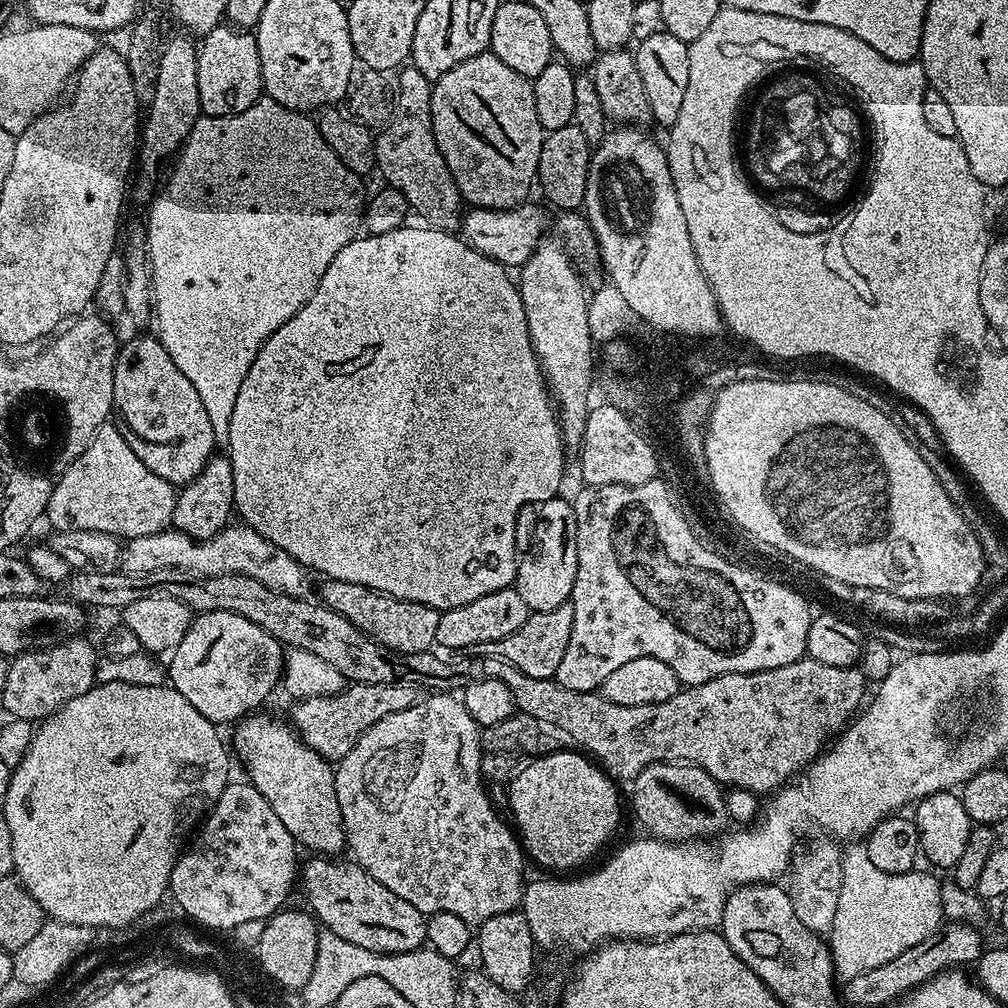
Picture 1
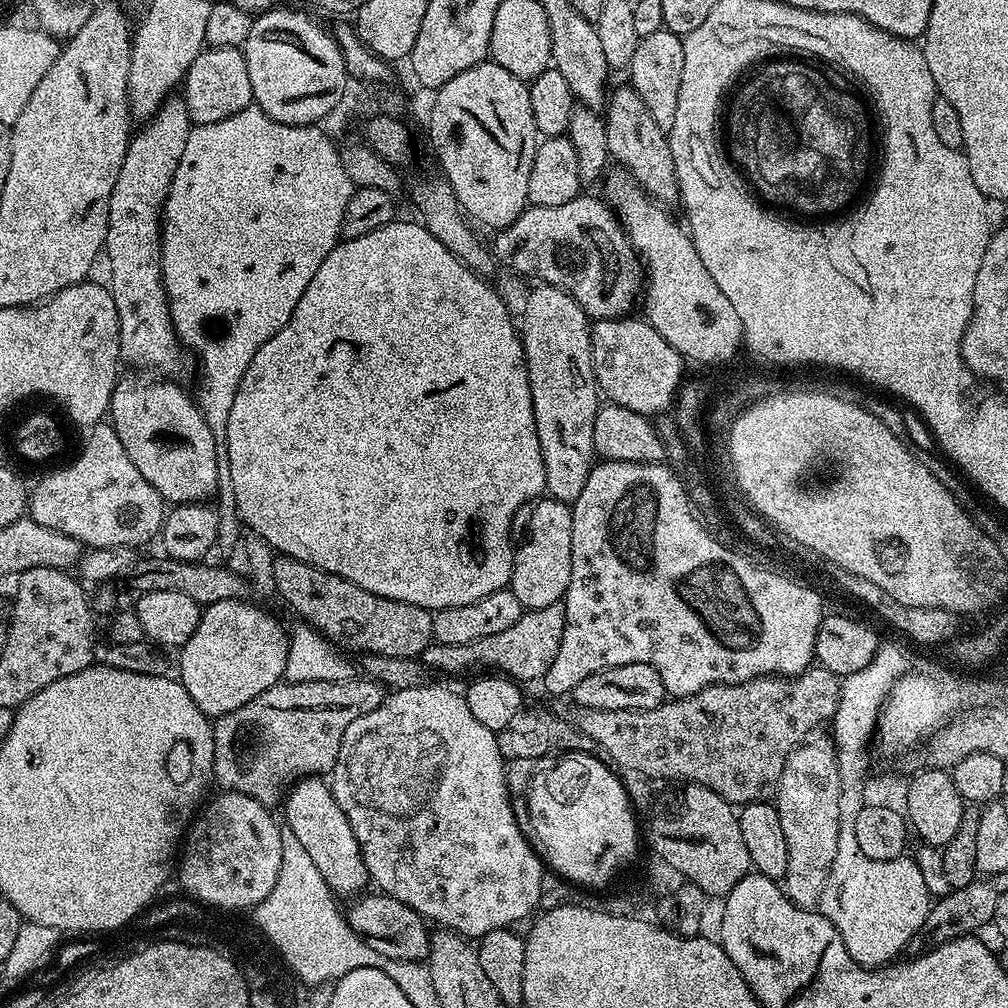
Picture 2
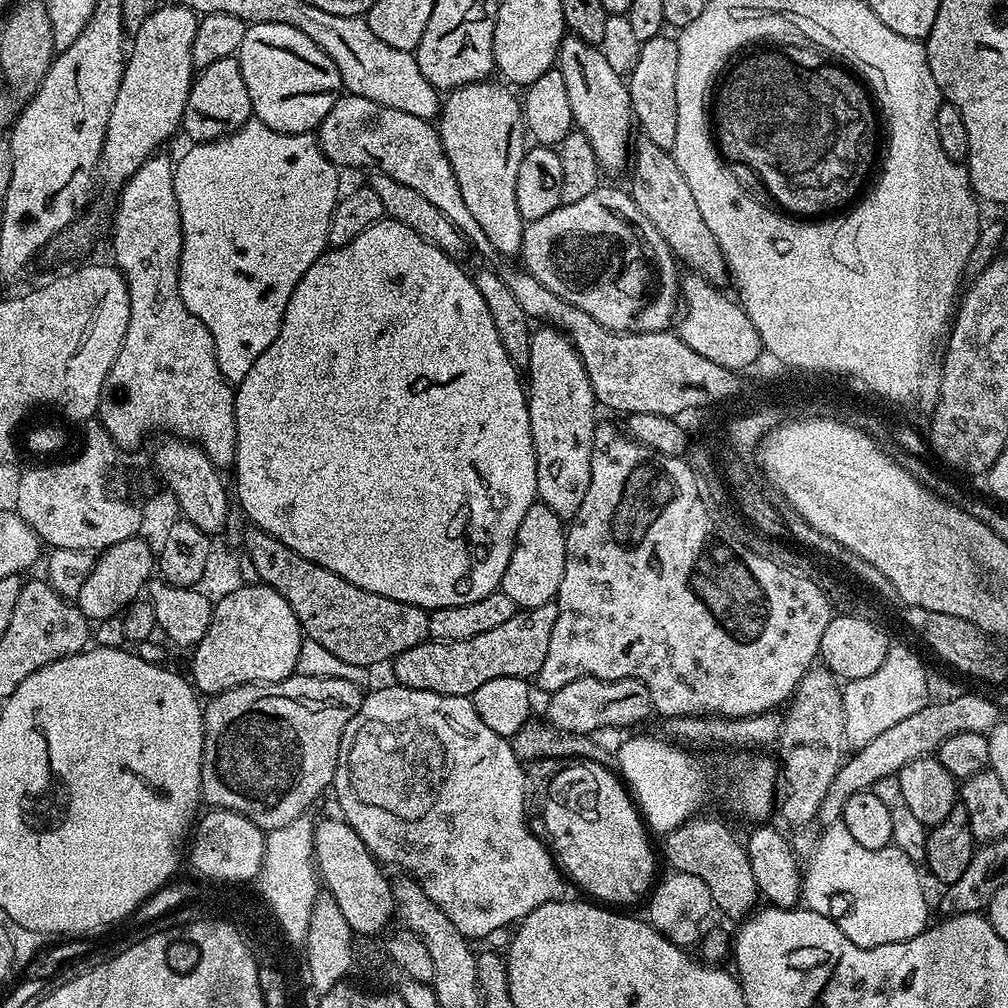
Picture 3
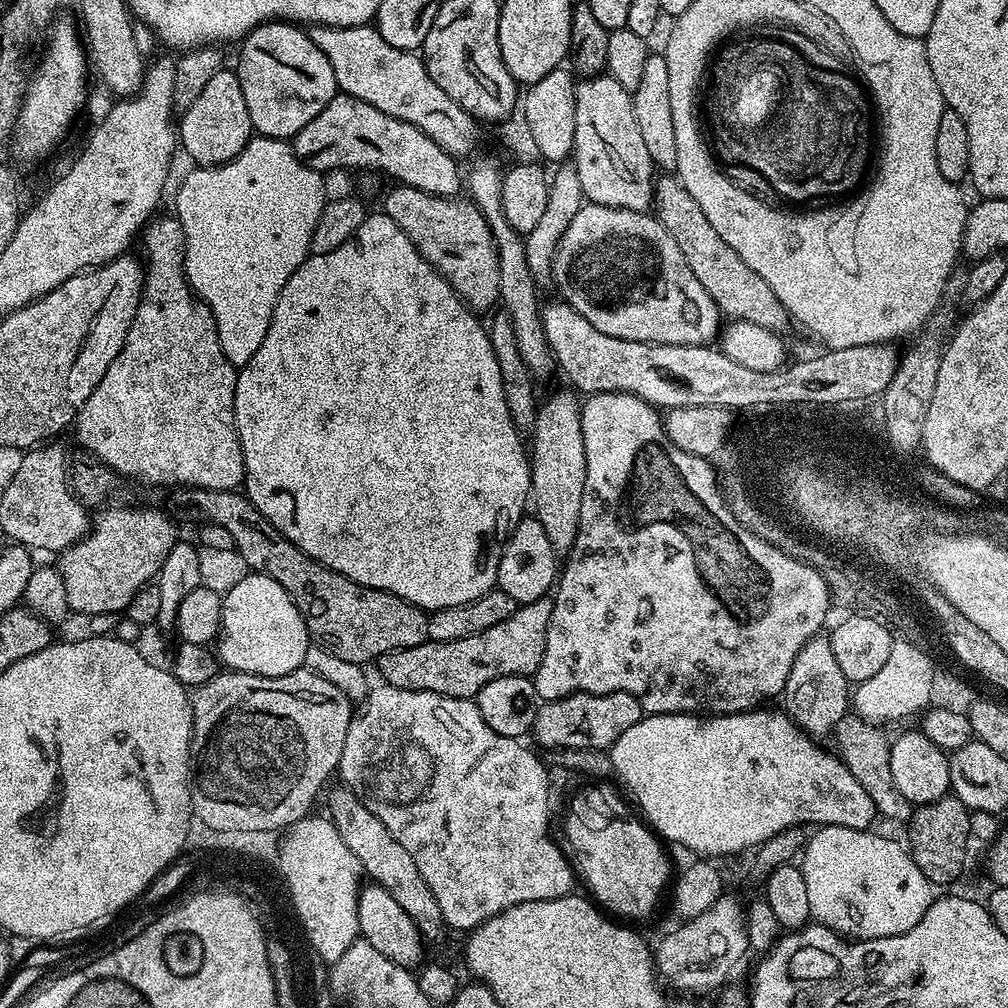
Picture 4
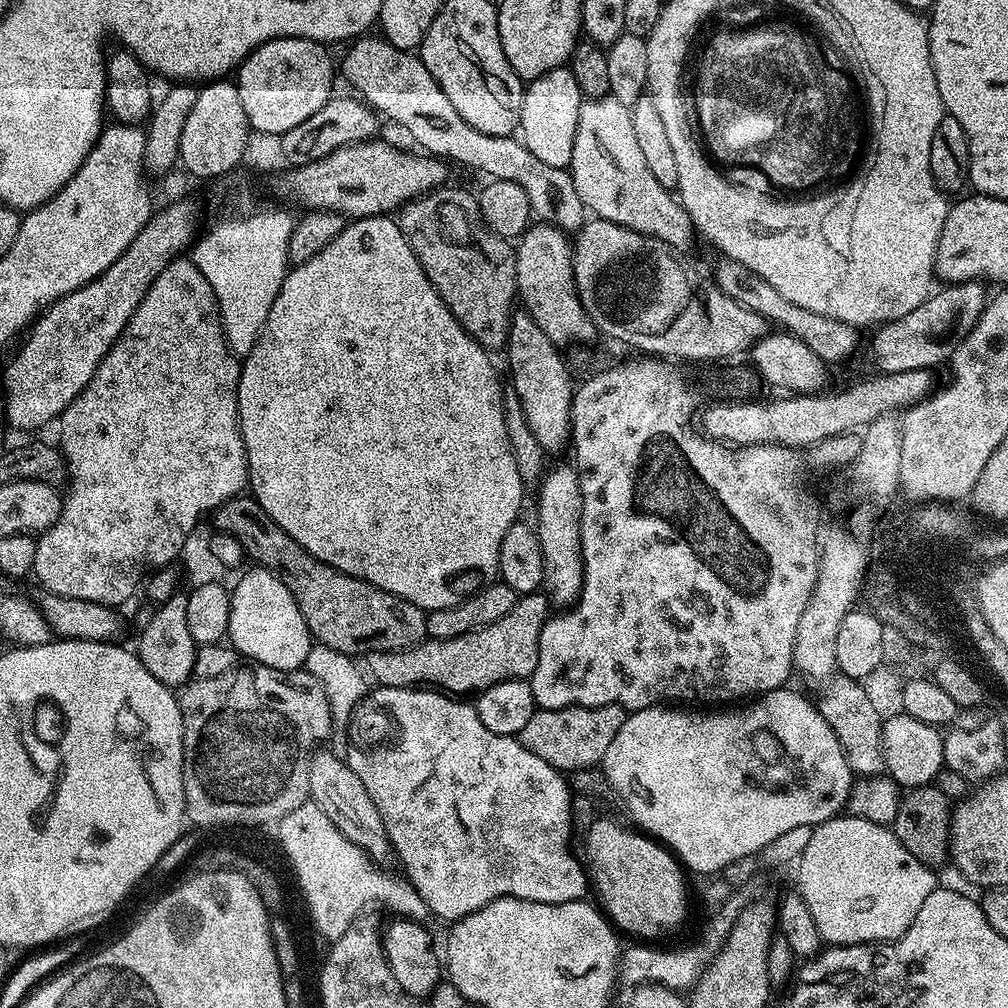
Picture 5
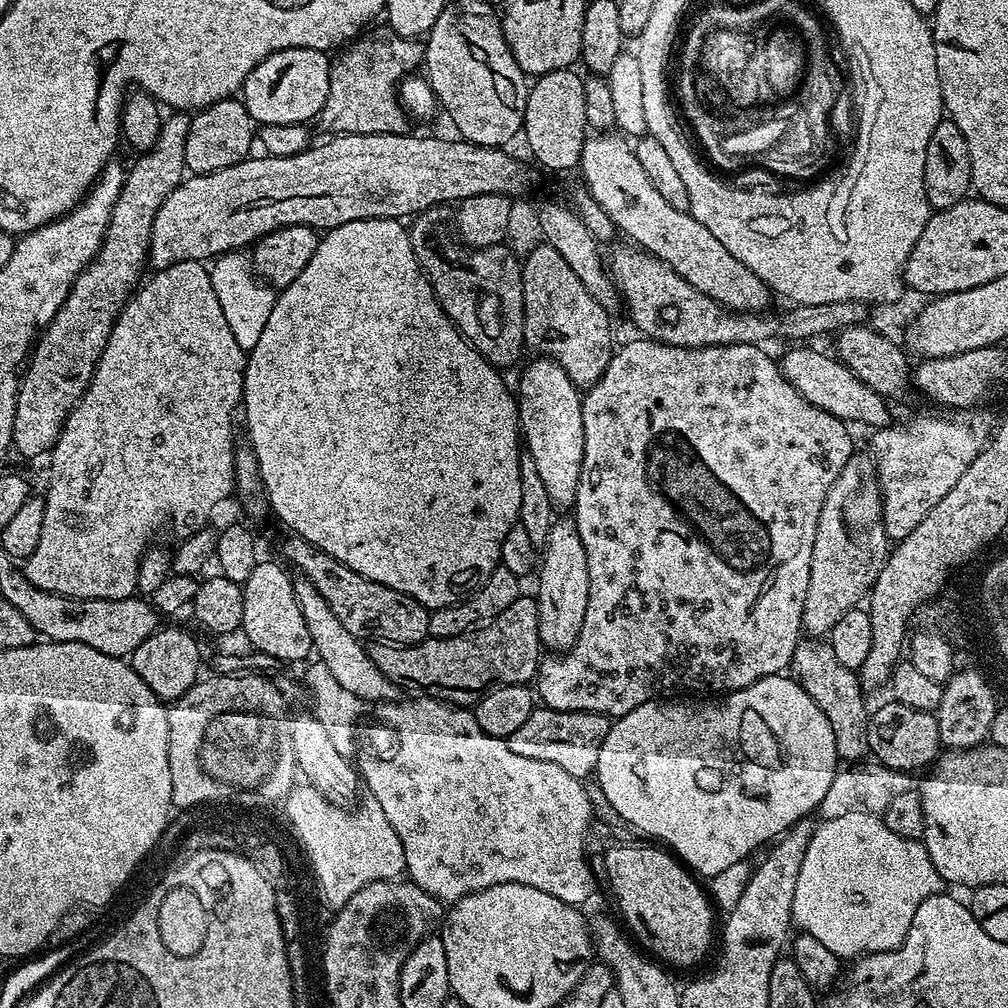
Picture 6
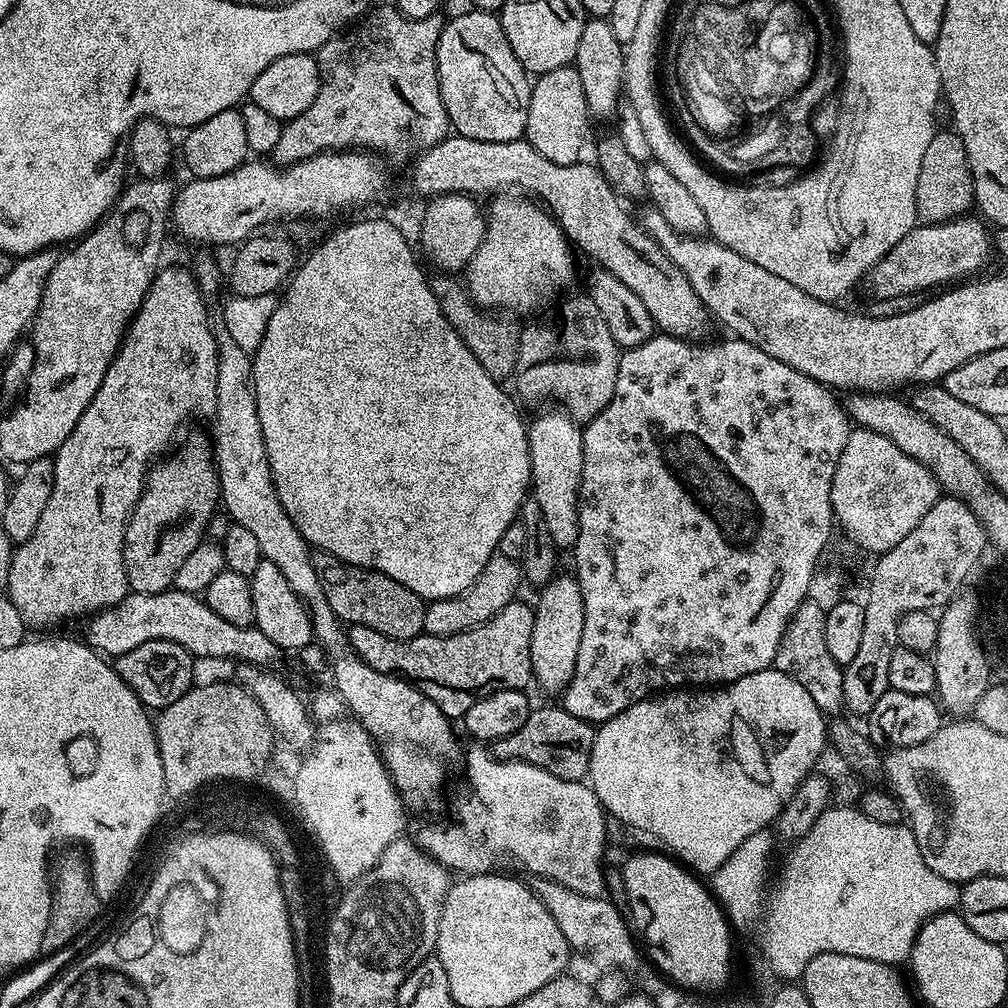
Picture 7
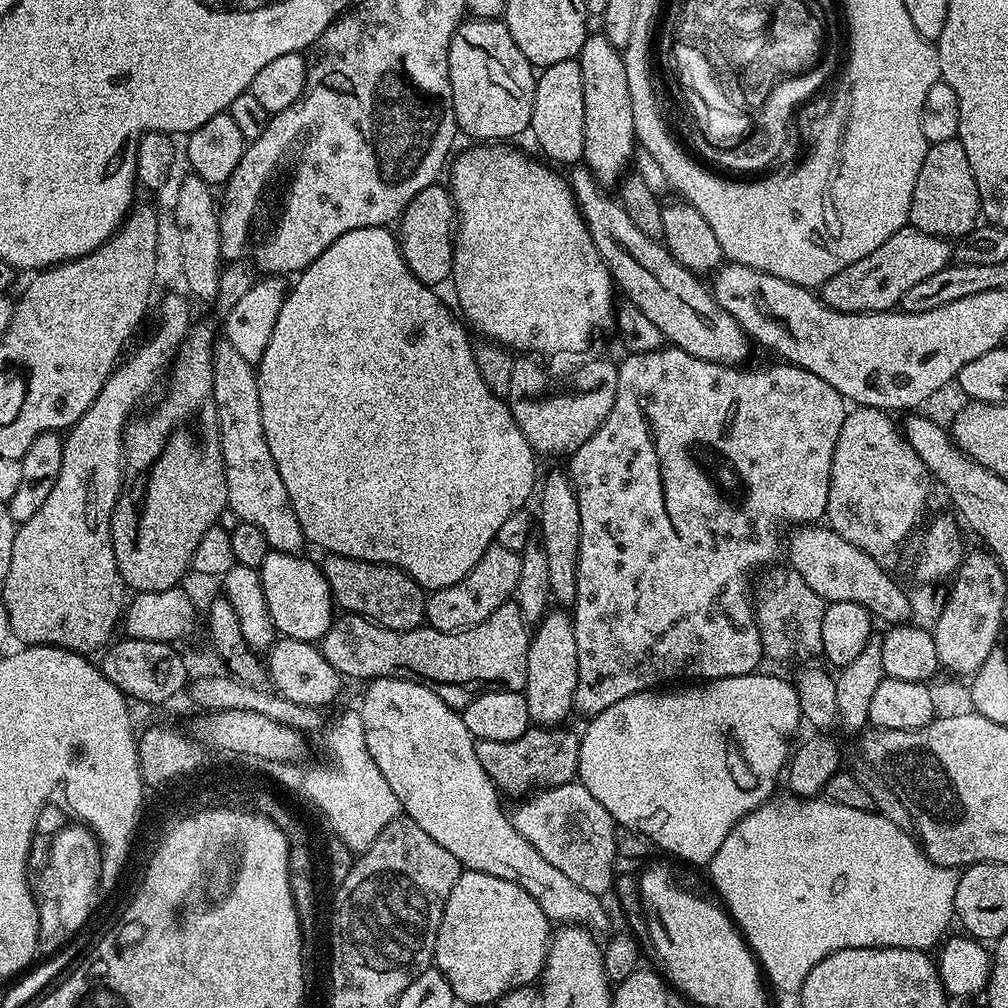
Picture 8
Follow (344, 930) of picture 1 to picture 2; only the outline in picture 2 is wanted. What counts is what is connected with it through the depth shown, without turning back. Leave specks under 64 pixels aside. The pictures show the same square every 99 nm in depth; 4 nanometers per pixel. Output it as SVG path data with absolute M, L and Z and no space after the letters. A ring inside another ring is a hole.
M375 894L376 896L361 895L353 899L346 908L348 925L363 940L391 960L402 962L424 962L428 959L428 942L430 928L423 916L417 914L406 902L398 902L398 898Z

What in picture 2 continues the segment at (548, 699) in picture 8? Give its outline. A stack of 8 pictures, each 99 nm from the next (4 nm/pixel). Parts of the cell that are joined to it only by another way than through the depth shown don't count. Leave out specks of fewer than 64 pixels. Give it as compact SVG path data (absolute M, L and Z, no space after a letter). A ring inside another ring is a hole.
M543 282L535 286L537 288L525 298L520 316L518 312L518 331L524 341L534 422L546 466L546 492L551 499L561 500L570 506L578 498L578 494L582 494L582 486L586 486L586 478L596 456L594 418L598 411L598 385L592 369L592 330L589 316L584 313L582 306L578 306L578 302L574 302L574 298L570 298L570 294Z

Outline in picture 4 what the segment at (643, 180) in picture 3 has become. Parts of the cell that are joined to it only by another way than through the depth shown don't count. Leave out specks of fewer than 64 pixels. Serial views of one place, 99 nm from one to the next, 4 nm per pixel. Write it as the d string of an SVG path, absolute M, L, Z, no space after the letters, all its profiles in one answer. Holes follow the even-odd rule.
M664 174L654 184L654 215L662 226L678 242L678 250L682 250L682 258L694 270L694 278L702 282L706 294L714 298L714 302L720 307L721 313L732 320L745 320L754 322L754 326L763 326L777 334L784 334L790 325L790 317L786 306L778 302L774 290L770 290L770 282L762 278L762 274L754 274L742 258L726 242L722 242L722 234L710 226L706 214L702 214L702 206L690 198L690 190L684 188L675 175Z

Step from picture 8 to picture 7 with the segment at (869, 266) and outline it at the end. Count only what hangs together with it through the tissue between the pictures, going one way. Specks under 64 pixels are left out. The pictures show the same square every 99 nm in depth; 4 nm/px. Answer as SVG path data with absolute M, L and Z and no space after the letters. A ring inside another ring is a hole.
M968 214L941 224L921 223L872 267L866 277L866 285L877 300L923 293L924 288L932 288L935 284L948 286L975 275L974 272L987 262L988 255L993 255L993 252L993 233L979 215Z

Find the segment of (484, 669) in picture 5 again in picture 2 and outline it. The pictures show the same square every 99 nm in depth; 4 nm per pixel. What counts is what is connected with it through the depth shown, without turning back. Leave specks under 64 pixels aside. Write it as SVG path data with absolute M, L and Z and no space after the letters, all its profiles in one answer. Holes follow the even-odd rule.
M563 603L533 608L525 610L518 618L518 622L514 622L514 626L510 626L510 630L502 630L499 634L490 634L490 638L478 638L478 642L466 642L465 644L438 644L433 642L425 650L422 659L425 666L433 673L472 672L475 668L492 668L488 670L507 674L516 682L523 682L522 680L540 682L543 681L544 675L550 670L550 662L554 662L554 658L558 654L558 646L562 646L562 630L565 626L566 614L564 613Z

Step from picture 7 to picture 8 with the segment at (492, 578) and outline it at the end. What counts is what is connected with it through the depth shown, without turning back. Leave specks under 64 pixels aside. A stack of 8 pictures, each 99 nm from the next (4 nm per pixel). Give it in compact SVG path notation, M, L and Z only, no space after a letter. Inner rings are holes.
M498 543L492 544L486 550L486 554L482 554L482 558L478 558L474 570L470 570L470 574L466 574L466 578L454 582L454 586L435 589L425 599L424 619L427 627L439 632L459 632L461 628L473 628L475 624L480 624L486 618L490 618L490 614L494 614L494 610L498 610L498 606L507 604L513 599L516 587L518 586L519 569L520 553L514 550L506 550L506 546Z

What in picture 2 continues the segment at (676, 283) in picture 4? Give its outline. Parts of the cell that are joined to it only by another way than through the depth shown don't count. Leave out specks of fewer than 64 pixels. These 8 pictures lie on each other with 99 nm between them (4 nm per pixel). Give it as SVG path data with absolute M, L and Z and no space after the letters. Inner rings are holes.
M587 194L575 196L570 202L562 202L562 206L529 206L524 209L524 212L517 218L508 228L501 228L495 233L496 244L494 243L494 255L501 265L509 264L516 272L521 272L522 275L528 276L533 272L537 277L537 281L549 284L555 288L561 288L566 294L570 294L570 298L574 298L574 302L578 302L578 306L582 306L584 313L593 321L597 320L614 320L624 318L629 315L628 312L632 307L637 307L638 297L642 292L642 261L637 256L632 243L628 241L628 236L624 233L624 227L620 225L620 221L615 212L604 203L603 199Z

